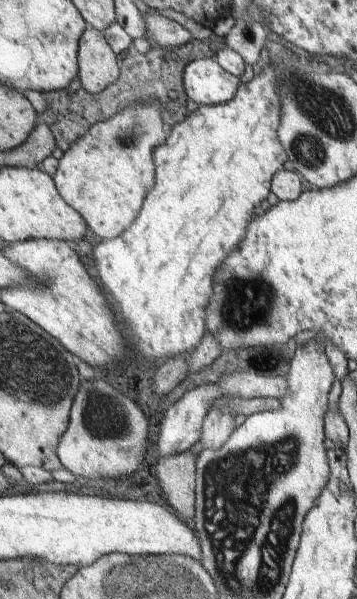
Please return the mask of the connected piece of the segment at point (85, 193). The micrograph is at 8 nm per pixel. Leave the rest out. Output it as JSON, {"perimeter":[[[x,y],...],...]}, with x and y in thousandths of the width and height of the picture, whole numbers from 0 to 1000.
{"perimeter":[[[445,169],[361,175],[322,194],[266,207],[171,262],[165,282],[148,294],[160,317],[171,331],[238,364],[249,384],[283,399],[319,399],[339,394],[339,389],[367,381],[375,367],[389,361],[415,321],[437,306],[437,247],[465,239],[485,212],[465,207],[459,180]]]}

